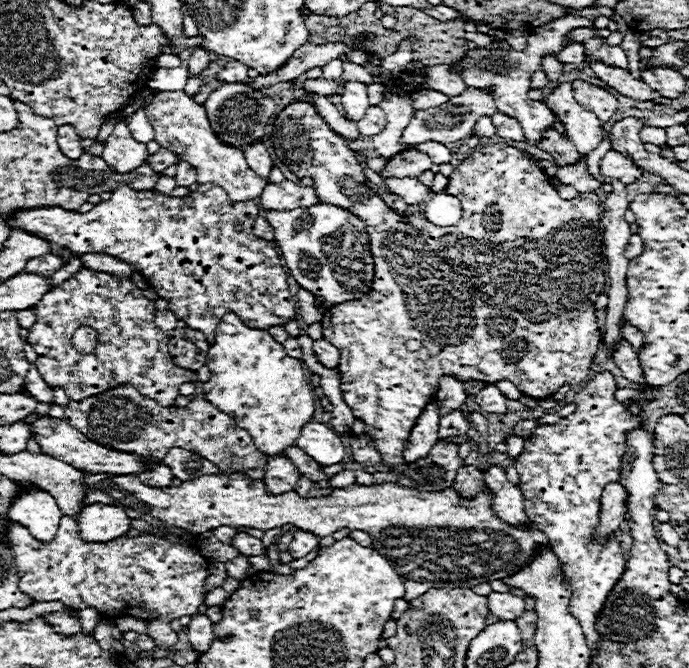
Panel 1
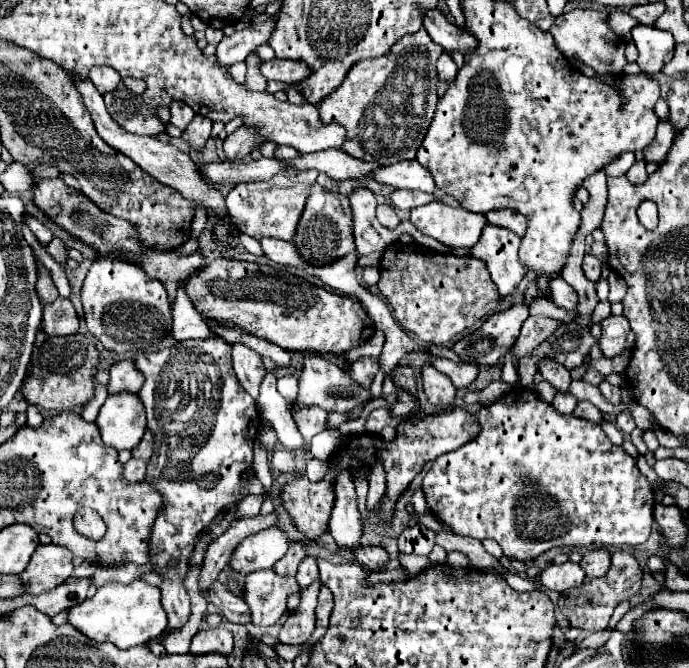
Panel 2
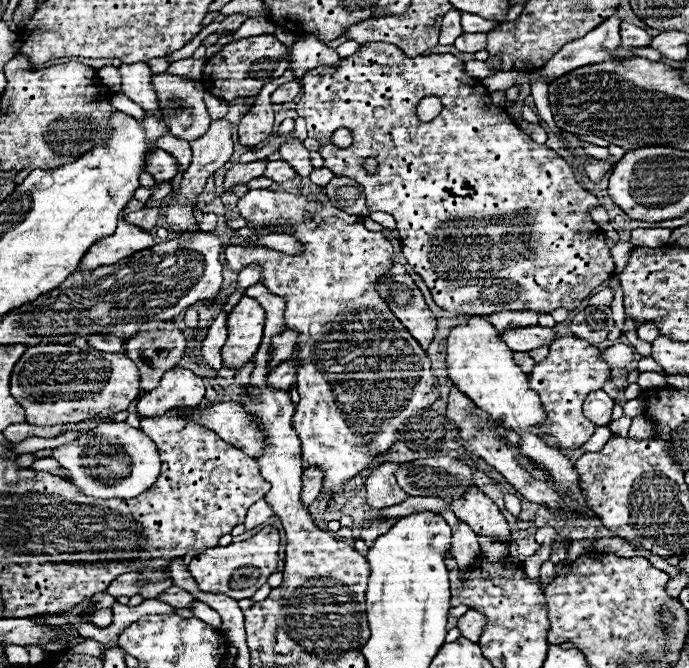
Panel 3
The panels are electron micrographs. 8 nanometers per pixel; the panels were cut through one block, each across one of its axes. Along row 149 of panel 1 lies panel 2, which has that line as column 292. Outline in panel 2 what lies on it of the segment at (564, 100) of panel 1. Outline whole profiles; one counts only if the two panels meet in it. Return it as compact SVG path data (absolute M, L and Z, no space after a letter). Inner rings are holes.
M256 570L246 576L244 602L250 606L252 622L270 626L288 614L286 600L290 594L298 594L300 586L292 576L280 576L272 570Z

